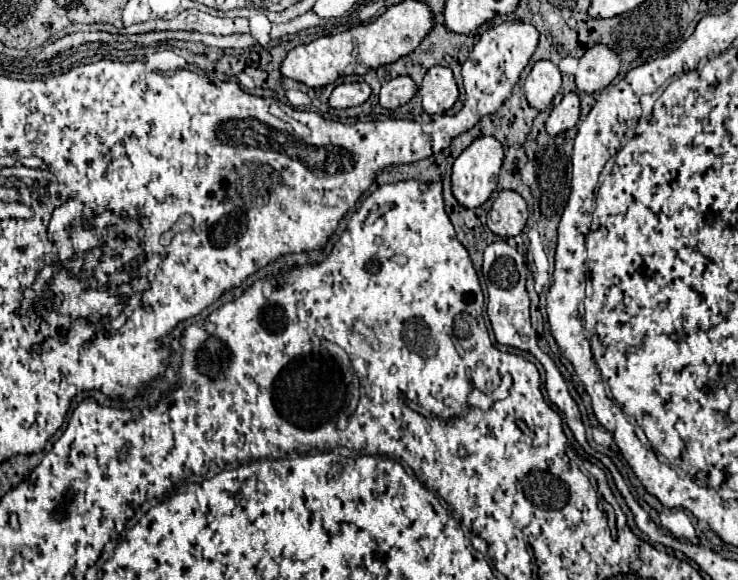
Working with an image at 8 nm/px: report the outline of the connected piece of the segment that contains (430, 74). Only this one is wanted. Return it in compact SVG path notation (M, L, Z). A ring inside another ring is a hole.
M432 66L426 72L418 94L428 114L444 114L460 96L454 74L448 66Z

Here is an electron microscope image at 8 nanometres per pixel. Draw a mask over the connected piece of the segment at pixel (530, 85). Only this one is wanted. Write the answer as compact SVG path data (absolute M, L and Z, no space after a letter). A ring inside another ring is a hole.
M538 60L524 82L528 104L536 110L546 110L560 90L560 70L550 60Z

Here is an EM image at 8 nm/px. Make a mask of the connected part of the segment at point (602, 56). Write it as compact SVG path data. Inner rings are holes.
M596 44L590 48L578 64L576 86L582 92L594 94L604 90L620 72L620 56L606 48L606 44Z

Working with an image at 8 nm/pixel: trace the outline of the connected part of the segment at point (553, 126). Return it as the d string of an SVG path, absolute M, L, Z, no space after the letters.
M568 92L568 94L564 94L562 102L552 108L552 112L546 120L546 132L550 136L556 136L564 130L570 130L570 128L574 128L578 118L580 118L580 98L576 92Z

